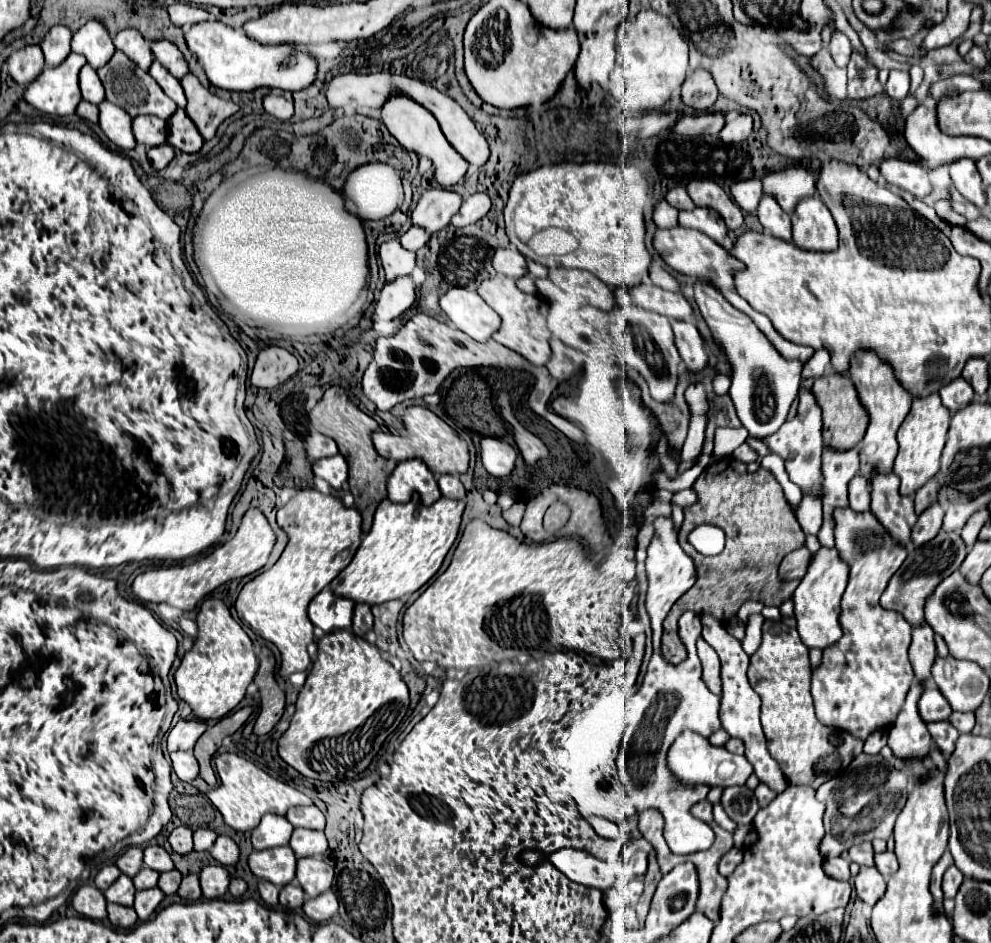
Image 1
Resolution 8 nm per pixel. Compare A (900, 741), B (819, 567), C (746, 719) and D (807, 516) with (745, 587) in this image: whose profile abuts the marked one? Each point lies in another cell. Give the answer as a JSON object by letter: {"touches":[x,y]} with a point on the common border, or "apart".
{"A":"apart","B":{"touches":[795,589]},"C":{"touches":[713,617]},"D":{"touches":[799,524]}}

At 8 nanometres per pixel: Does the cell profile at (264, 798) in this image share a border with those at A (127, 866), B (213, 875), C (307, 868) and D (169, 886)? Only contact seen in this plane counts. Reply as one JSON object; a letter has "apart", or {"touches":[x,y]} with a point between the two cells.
{"A":"apart","B":"apart","C":"apart","D":"apart"}

